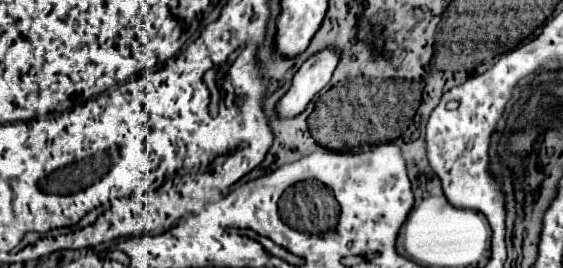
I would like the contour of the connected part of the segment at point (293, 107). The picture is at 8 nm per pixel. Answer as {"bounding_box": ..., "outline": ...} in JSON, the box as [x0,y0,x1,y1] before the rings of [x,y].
{"bounding_box":[275,50,339,118],"outline":[[[323,50],[311,56],[311,60],[307,60],[295,74],[287,94],[279,100],[275,108],[277,116],[279,118],[299,116],[313,100],[313,96],[329,84],[331,74],[337,66],[337,60],[339,60],[339,54],[335,50]]]}

